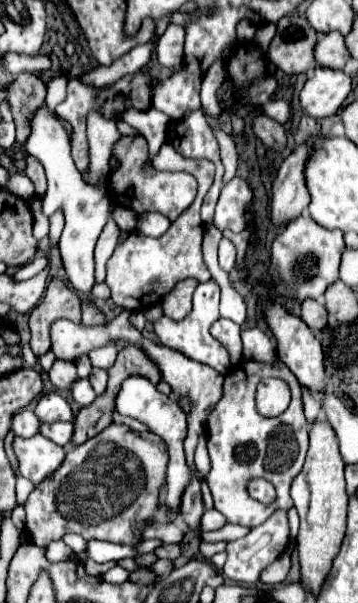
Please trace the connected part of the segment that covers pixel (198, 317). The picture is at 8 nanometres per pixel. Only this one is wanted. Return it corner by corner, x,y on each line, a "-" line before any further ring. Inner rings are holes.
207,281
207,283
197,285
197,289
193,293
193,311
185,319
173,321
173,319
161,317
161,319
153,321
153,331
159,337
161,345
183,353
197,363
205,363
225,375
229,369
229,355
221,347
221,343
217,343
217,339
213,339
209,333
211,323
215,323
217,319
219,319
219,287
215,281

